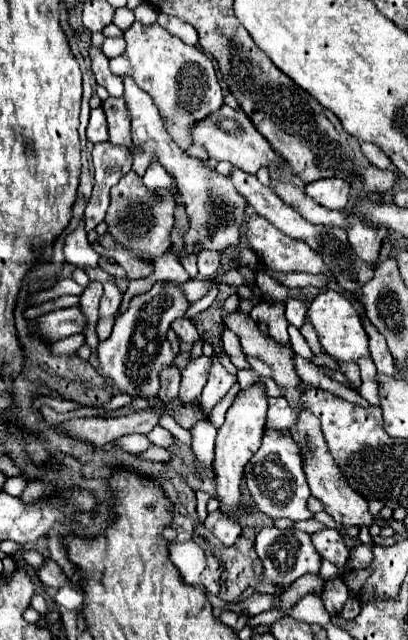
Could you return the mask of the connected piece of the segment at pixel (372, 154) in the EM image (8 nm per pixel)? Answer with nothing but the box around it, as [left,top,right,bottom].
[362,142,392,168]

